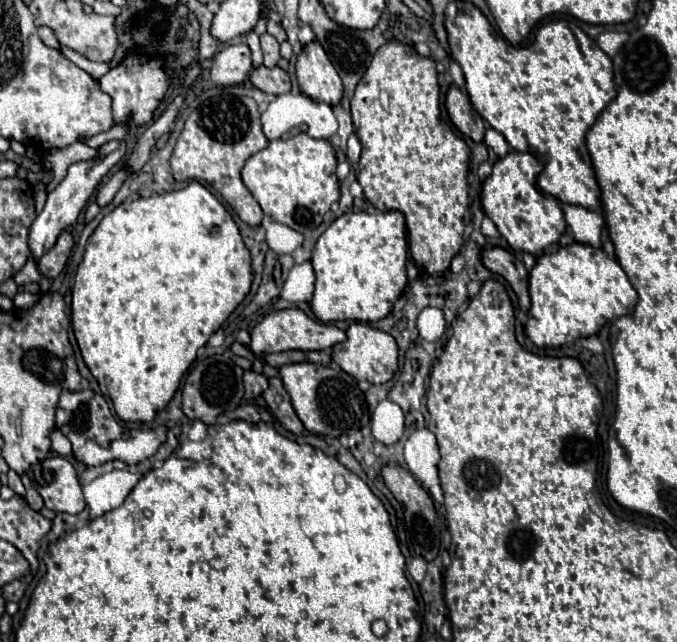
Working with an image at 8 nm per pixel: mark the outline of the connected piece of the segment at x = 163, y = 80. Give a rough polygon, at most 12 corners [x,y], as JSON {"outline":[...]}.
{"outline":[[130,54],[98,80],[118,124],[152,122],[168,90],[162,56]]}

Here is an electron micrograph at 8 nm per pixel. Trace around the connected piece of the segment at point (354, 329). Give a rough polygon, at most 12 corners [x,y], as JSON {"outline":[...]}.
{"outline":[[354,322],[332,360],[356,380],[384,384],[398,370],[396,340]]}

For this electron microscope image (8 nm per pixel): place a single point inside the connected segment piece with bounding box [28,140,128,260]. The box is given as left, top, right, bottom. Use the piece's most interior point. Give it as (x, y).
(63, 205)

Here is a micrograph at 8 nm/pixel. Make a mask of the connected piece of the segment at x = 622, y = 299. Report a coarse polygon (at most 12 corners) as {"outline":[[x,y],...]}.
{"outline":[[578,242],[530,272],[526,336],[554,348],[632,314],[616,260]]}

